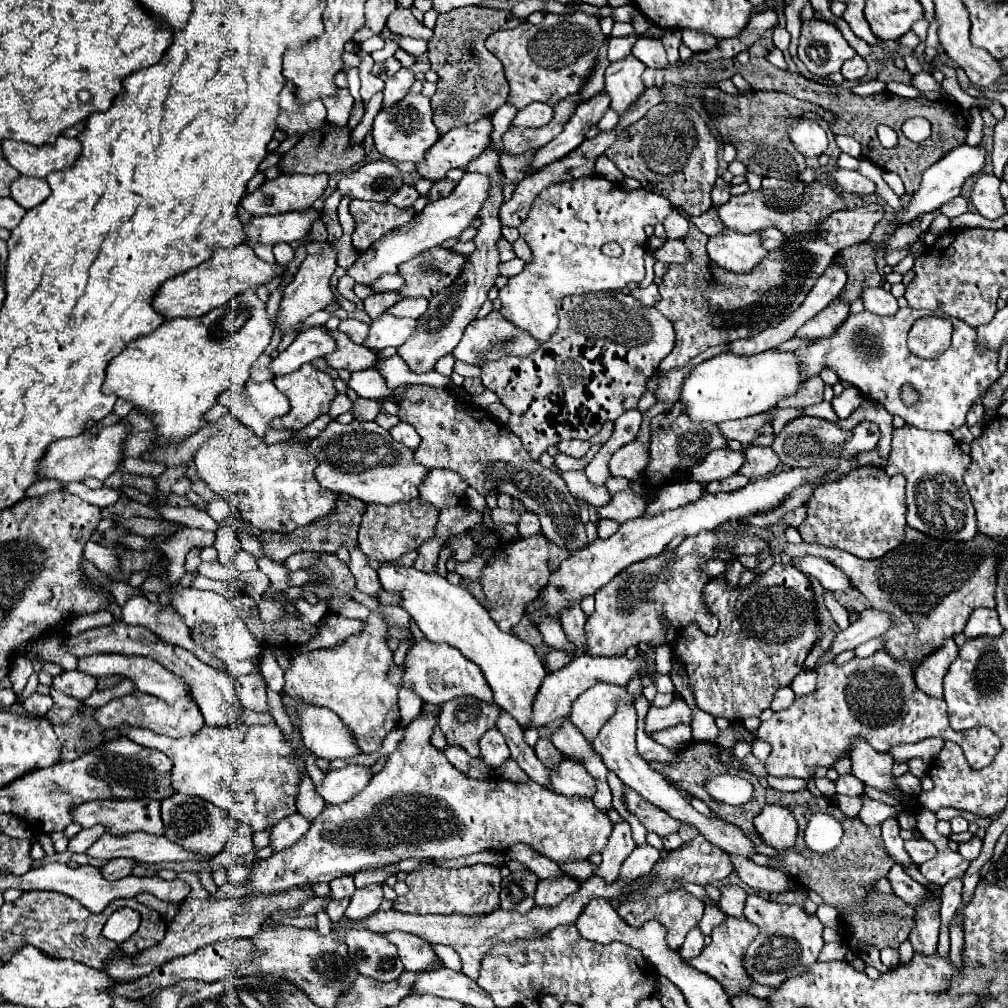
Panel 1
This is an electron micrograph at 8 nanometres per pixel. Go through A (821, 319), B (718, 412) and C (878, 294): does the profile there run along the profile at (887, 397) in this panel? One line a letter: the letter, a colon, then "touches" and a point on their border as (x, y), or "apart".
A: touches (835, 330)
B: touches (799, 365)
C: touches (882, 315)

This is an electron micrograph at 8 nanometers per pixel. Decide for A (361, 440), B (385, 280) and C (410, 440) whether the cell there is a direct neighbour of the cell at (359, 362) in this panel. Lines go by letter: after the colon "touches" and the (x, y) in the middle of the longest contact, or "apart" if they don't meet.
A: apart
B: apart
C: apart

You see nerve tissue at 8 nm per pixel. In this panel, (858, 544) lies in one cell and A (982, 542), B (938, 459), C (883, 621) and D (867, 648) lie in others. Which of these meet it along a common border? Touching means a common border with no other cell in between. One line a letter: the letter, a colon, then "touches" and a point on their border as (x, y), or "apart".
A: touches (852, 553)
B: touches (904, 491)
C: apart
D: apart

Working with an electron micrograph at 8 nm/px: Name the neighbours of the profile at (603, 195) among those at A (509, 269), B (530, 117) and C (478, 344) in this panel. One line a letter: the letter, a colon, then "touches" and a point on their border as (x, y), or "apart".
A: touches (519, 272)
B: apart
C: touches (519, 328)

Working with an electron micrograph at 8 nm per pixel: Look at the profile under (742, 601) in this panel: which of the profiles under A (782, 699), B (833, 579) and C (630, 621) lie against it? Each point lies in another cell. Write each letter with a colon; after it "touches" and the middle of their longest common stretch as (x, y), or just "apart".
A: touches (775, 693)
B: touches (799, 568)
C: touches (709, 611)

